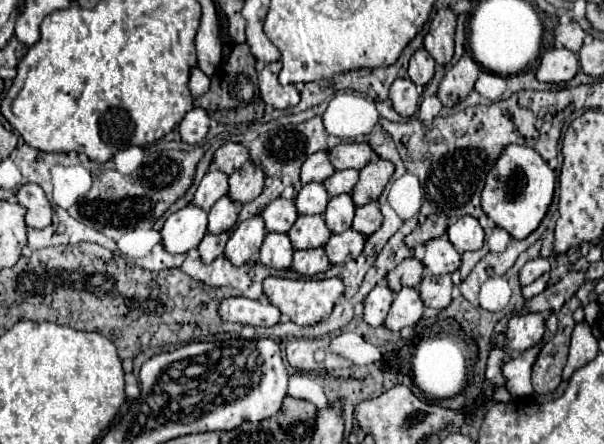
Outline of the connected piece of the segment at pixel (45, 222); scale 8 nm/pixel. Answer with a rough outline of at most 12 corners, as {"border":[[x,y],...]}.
{"border":[[38,184],[16,192],[26,208],[26,226],[46,228],[54,210]]}

